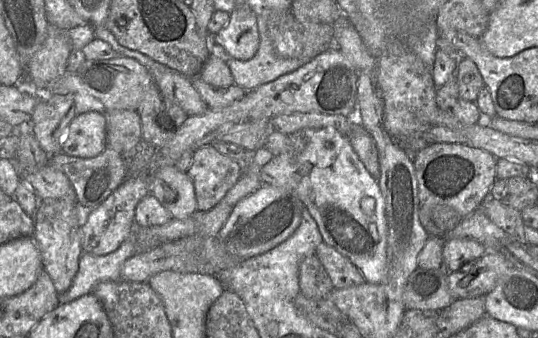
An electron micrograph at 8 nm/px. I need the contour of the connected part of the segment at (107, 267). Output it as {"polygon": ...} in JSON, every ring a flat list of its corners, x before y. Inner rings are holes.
{"polygon":[[130,235,113,252,106,255,93,255,82,252,79,259,78,271,70,287,58,295,60,303,69,303,89,294,92,289,103,281,117,281,121,279,123,263,139,253,141,248]]}

